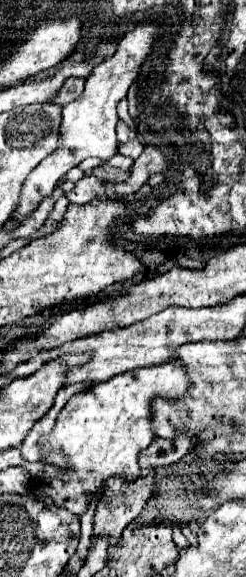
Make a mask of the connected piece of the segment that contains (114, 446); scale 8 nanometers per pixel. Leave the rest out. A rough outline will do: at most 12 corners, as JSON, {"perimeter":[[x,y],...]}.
{"perimeter":[[180,362],[134,368],[74,394],[42,456],[74,476],[40,484],[72,514],[114,474],[140,476],[152,402],[190,390]]}

